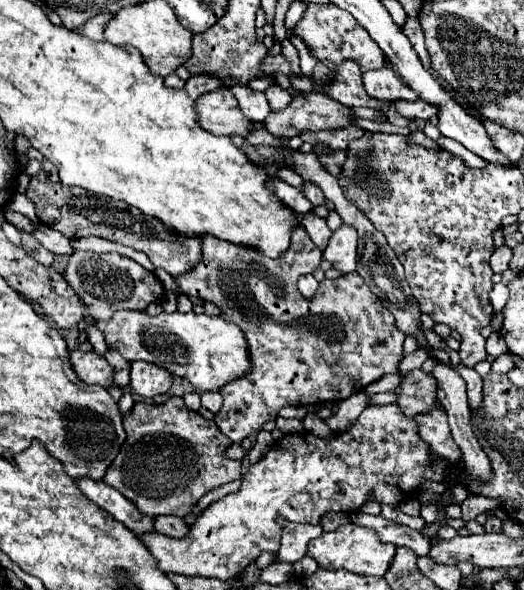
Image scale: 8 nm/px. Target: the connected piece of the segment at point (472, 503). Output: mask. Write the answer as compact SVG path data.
M469 495L463 503L463 521L471 521L475 519L479 513L489 511L489 509L502 509L502 504L499 499L493 497L483 497L483 495Z

